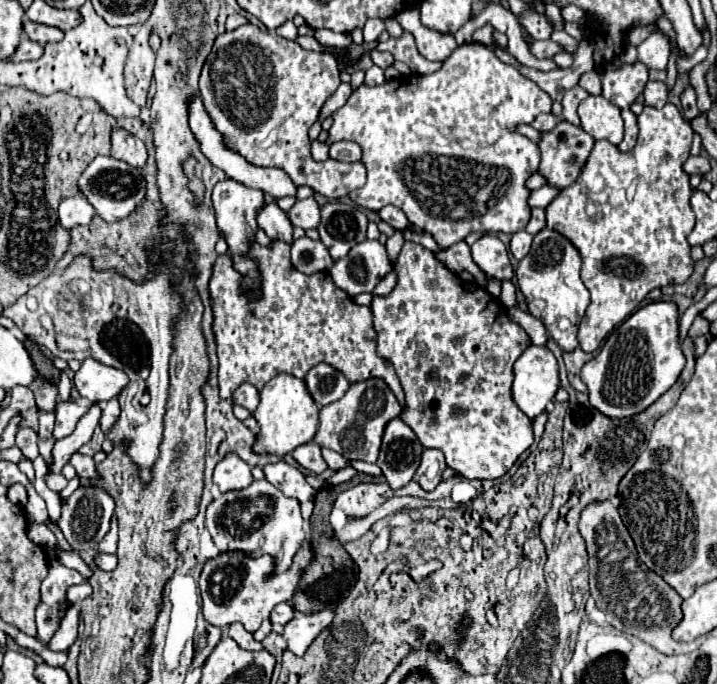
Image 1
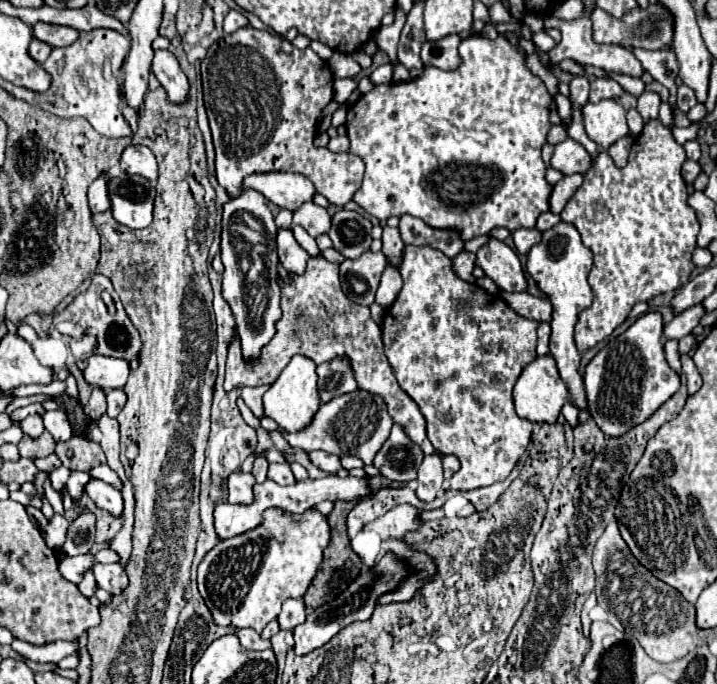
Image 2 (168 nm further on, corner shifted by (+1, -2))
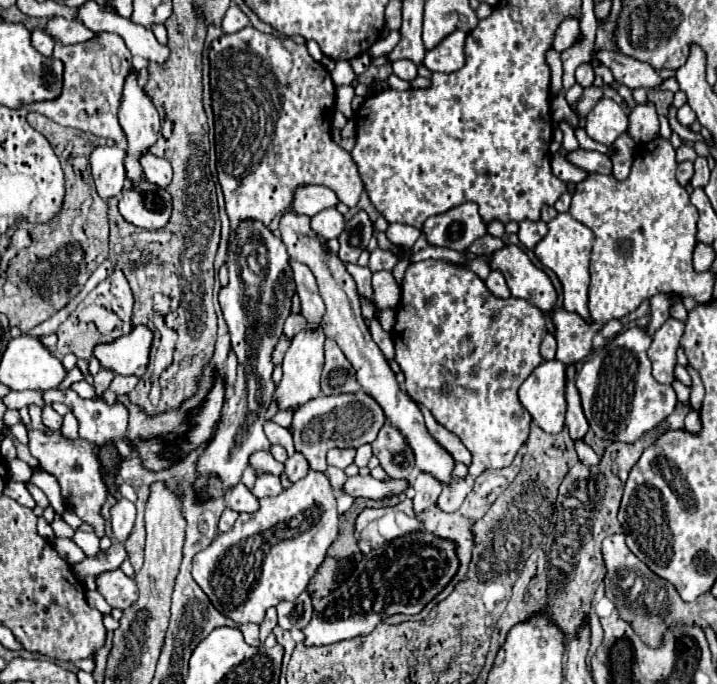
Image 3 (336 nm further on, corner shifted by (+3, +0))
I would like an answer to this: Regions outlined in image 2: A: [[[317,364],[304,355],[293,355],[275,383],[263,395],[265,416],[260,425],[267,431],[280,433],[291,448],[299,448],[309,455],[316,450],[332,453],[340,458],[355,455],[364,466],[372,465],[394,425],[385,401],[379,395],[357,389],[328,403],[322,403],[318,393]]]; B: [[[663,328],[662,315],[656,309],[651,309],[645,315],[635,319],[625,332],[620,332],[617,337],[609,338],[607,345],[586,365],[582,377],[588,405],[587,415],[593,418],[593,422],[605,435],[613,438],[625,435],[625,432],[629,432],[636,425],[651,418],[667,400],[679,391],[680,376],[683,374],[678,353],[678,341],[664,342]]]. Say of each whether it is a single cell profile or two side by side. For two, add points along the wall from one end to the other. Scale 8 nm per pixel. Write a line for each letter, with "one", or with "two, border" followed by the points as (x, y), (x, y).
A: two, border (322, 403), (308, 424), (298, 430), (289, 431), (283, 429), (272, 418), (265, 416)
B: two, border (664, 342), (664, 358), (667, 364), (679, 376)

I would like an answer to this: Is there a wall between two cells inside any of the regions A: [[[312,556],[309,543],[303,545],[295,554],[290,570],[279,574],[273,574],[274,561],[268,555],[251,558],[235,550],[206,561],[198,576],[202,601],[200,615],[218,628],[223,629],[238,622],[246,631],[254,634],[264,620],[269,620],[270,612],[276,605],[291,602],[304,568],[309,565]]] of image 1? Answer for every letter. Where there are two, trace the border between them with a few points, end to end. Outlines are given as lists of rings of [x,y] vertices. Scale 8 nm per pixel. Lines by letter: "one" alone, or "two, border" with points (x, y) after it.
A: one

